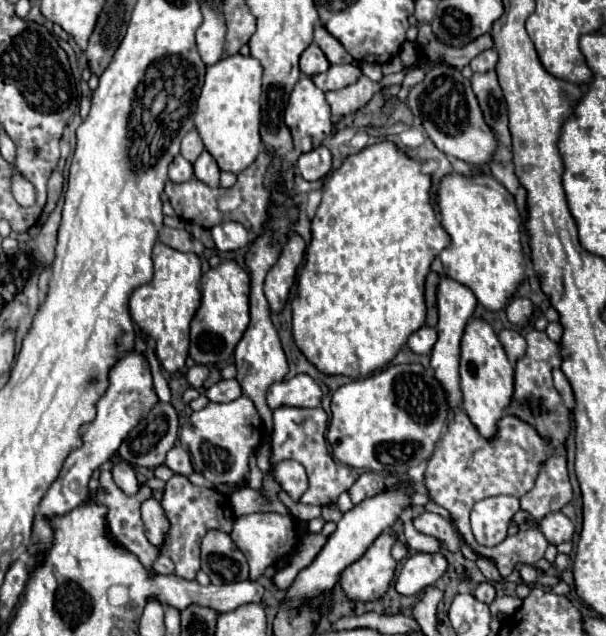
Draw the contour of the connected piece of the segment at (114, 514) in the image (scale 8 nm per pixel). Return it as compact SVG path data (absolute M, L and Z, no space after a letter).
M103 471L101 477L99 477L99 481L101 481L103 491L101 491L101 493L93 493L93 495L91 495L91 501L97 501L97 503L105 503L105 505L107 505L107 509L109 509L107 523L109 523L109 529L111 529L111 537L113 537L117 543L121 543L125 549L129 549L131 553L135 553L135 555L141 559L141 563L151 569L151 563L153 563L155 557L159 555L159 547L153 547L153 545L147 541L147 537L145 537L143 523L141 523L141 503L147 501L149 497L153 497L153 491L151 491L147 485L141 485L139 493L133 495L133 497L129 497L129 495L125 495L125 493L115 485L115 481L113 481L113 477L111 477L111 471Z

